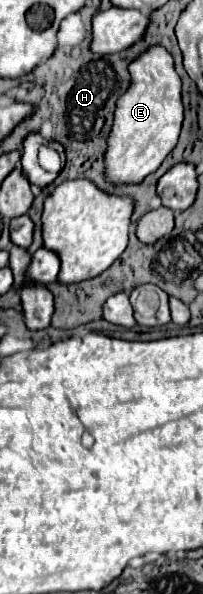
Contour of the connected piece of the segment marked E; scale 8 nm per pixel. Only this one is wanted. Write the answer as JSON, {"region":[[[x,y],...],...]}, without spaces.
{"region":[[[150,47],[130,63],[132,87],[118,99],[114,125],[108,137],[106,175],[112,183],[140,183],[156,171],[174,149],[182,127],[182,83],[174,71],[174,61],[164,47]]]}

